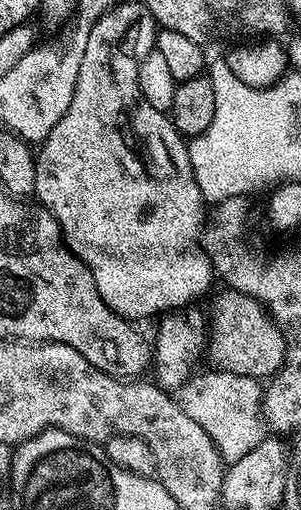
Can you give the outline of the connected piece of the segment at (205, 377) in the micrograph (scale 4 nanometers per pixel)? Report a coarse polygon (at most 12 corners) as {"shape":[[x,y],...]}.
{"shape":[[195,372],[181,407],[223,462],[268,433],[256,377]]}

